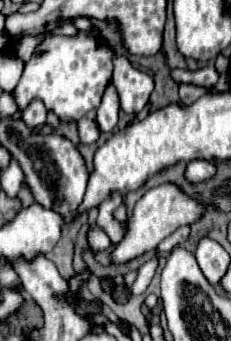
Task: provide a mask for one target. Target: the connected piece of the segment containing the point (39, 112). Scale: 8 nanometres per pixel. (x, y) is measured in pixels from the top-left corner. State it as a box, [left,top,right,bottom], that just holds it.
[22,101,46,129]

